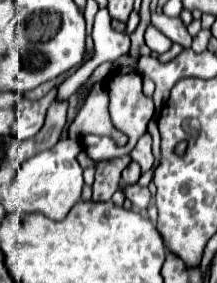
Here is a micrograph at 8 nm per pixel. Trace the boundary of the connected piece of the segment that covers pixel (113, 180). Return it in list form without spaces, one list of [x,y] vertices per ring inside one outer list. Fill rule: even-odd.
[[[130,156],[96,164],[96,178],[92,184],[92,192],[94,192],[92,200],[94,202],[108,202],[112,198],[112,194],[118,190],[120,174],[128,164],[130,164]]]

